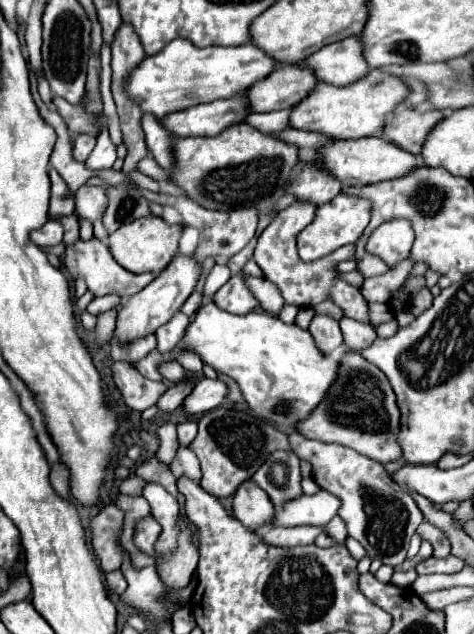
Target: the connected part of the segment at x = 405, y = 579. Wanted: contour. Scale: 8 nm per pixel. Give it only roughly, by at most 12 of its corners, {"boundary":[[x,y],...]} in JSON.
{"boundary":[[395,570],[391,584],[409,586],[417,578],[415,570]]}

